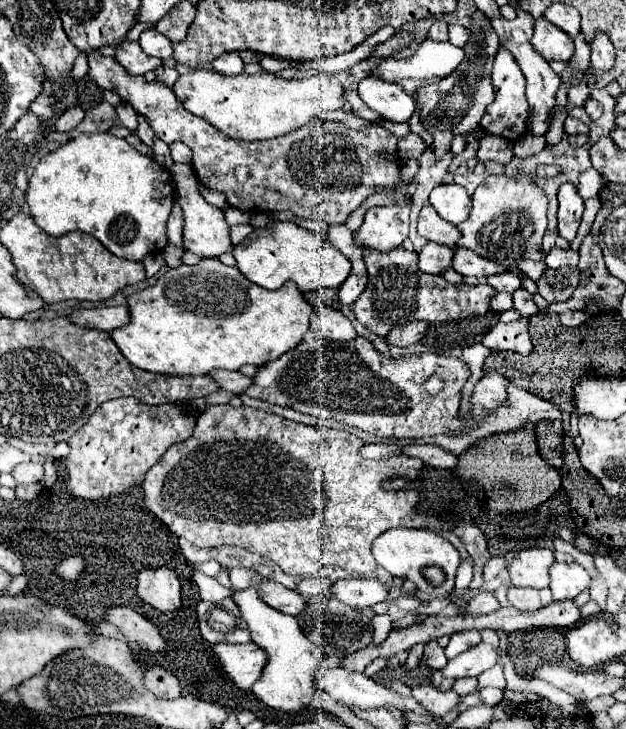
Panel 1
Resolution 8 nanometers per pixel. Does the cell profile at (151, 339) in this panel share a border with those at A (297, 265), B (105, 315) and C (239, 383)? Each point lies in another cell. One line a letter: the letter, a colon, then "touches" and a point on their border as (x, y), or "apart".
A: touches (268, 288)
B: touches (127, 323)
C: touches (222, 369)

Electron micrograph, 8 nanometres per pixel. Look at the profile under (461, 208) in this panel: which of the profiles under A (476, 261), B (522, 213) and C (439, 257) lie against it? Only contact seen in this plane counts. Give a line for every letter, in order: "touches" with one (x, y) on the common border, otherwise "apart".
A: apart
B: touches (469, 212)
C: apart

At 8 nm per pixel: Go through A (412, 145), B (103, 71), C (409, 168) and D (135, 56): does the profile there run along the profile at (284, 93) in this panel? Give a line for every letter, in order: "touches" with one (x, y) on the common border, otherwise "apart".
A: apart
B: touches (225, 133)
C: apart
D: apart

